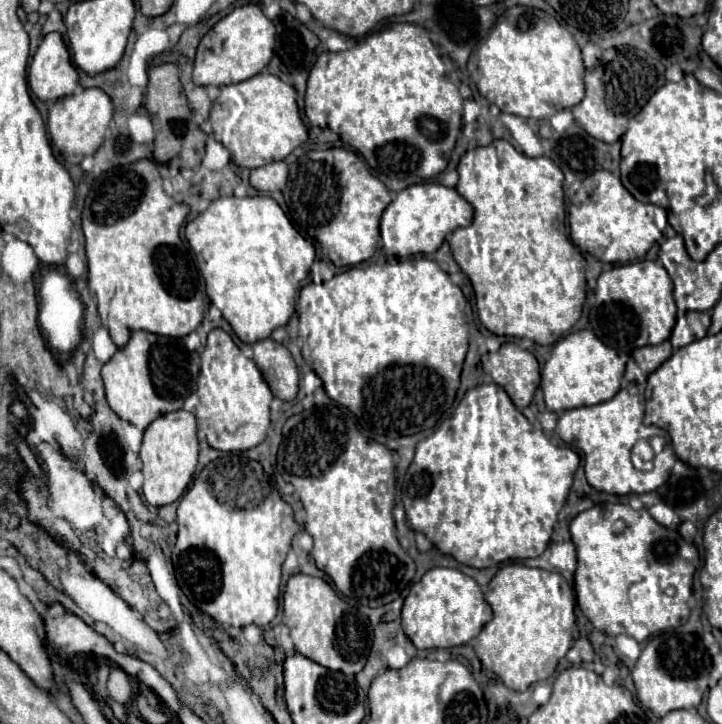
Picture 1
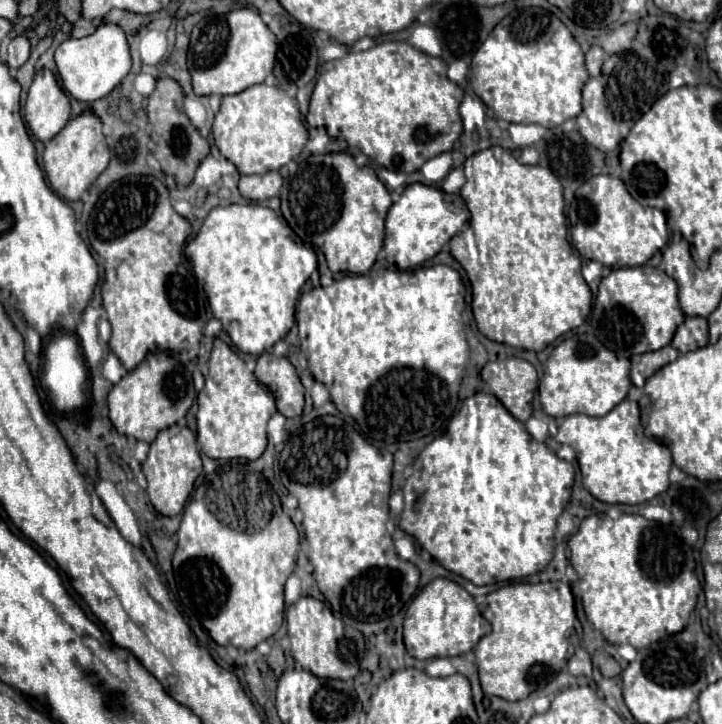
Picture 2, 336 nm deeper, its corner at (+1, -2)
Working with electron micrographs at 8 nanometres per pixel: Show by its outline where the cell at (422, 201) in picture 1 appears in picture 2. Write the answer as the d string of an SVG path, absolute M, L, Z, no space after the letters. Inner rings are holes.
M412 183L404 189L400 199L390 207L386 215L386 257L402 271L414 269L420 263L432 259L458 231L468 225L468 221L470 211L458 193L444 193L430 185Z

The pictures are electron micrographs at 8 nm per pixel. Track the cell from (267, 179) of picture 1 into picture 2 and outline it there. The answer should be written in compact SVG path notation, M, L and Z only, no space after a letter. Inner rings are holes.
M268 171L264 175L242 175L240 193L250 201L264 201L278 195L282 189L282 175L278 171Z

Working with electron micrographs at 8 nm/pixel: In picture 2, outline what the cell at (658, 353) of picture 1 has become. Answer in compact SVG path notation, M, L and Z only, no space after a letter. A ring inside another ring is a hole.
M666 345L666 347L658 349L658 351L633 355L630 359L630 378L633 385L642 388L645 385L646 379L650 375L654 375L654 371L664 367L666 363L672 363L676 357L678 357L678 351L672 345Z

